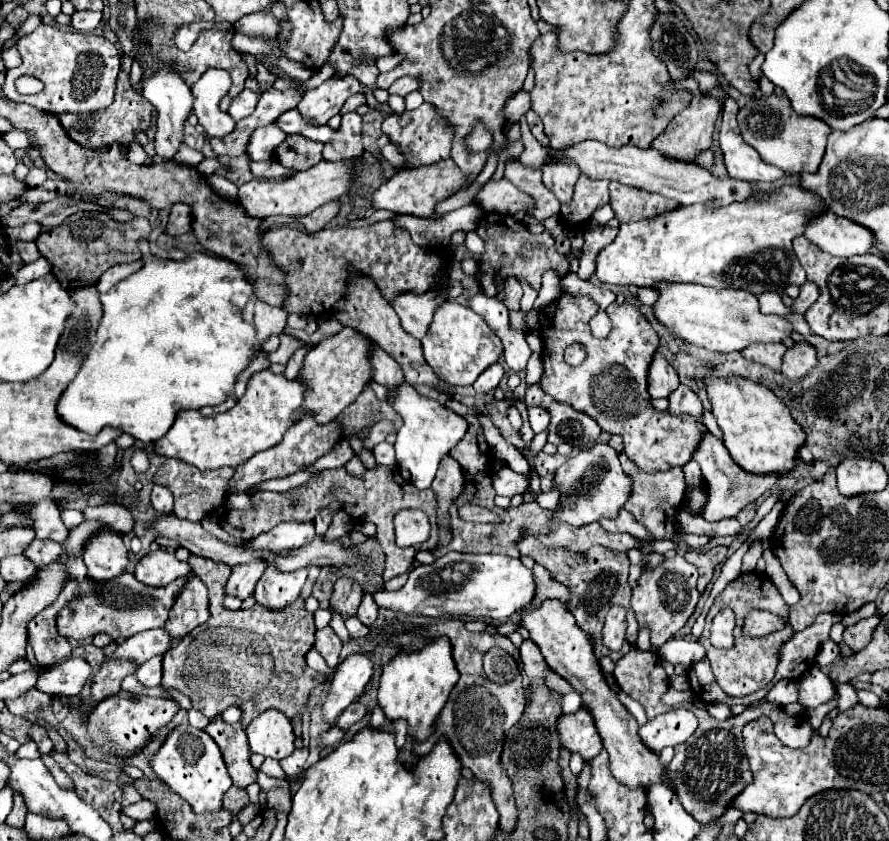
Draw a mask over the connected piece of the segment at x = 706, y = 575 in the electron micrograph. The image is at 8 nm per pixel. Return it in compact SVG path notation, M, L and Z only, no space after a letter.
M715 546L707 554L687 554L687 562L697 566L699 570L699 592L705 590L705 586L711 582L716 566L727 557L728 548L725 546Z

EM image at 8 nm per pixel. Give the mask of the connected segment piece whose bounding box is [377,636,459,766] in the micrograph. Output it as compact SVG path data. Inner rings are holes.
M445 636L429 642L419 652L395 656L383 668L383 674L379 680L379 690L377 690L377 702L389 720L407 720L407 726L411 730L409 740L405 742L405 746L399 752L399 760L405 766L413 766L417 762L417 756L413 754L413 744L425 742L431 736L433 724L437 722L439 712L445 706L449 692L451 692L453 684L457 684L457 680L459 680L459 672L451 658L451 644Z

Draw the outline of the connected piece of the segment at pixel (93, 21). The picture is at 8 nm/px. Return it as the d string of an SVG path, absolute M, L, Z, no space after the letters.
M75 12L71 16L71 28L81 30L81 32L93 32L101 22L101 12Z

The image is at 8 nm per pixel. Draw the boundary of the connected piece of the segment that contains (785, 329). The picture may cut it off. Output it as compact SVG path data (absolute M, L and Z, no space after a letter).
M661 282L653 286L659 298L653 304L653 316L665 330L691 346L699 346L711 352L739 352L757 342L783 342L789 338L791 322L781 316L765 316L759 310L757 296L745 290L717 290L697 284L669 284Z

